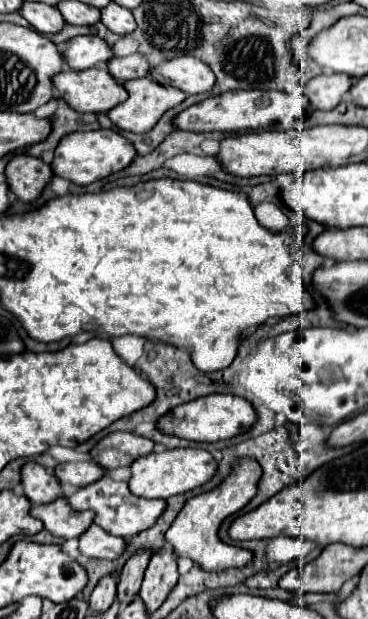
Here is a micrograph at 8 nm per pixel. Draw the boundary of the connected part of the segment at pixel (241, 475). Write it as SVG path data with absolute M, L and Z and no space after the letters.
M242 458L240 462L236 462L232 476L226 478L222 486L218 486L216 490L210 490L206 494L190 498L186 502L186 506L182 508L182 512L172 522L172 526L168 528L168 532L164 534L166 548L170 548L178 558L190 558L206 572L226 572L230 568L248 566L252 562L254 554L250 550L236 548L236 546L222 542L218 536L218 530L230 514L236 514L238 510L242 510L256 496L256 484L258 484L260 472L262 470L256 462L252 462L250 458Z

